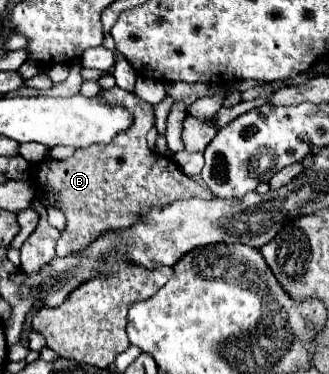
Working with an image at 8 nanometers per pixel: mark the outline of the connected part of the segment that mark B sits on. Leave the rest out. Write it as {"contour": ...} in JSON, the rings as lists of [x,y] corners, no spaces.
{"contour":[[[120,87],[100,93],[114,105],[124,105],[134,113],[134,123],[128,133],[120,133],[116,141],[108,145],[92,145],[76,149],[66,161],[46,161],[42,167],[42,187],[54,189],[60,197],[60,211],[68,219],[68,229],[62,231],[56,255],[66,257],[70,253],[86,249],[98,235],[110,229],[126,229],[138,223],[150,209],[160,209],[178,199],[212,199],[206,187],[184,175],[172,159],[156,155],[146,145],[146,133],[154,127],[154,105],[142,101],[138,95]]]}

